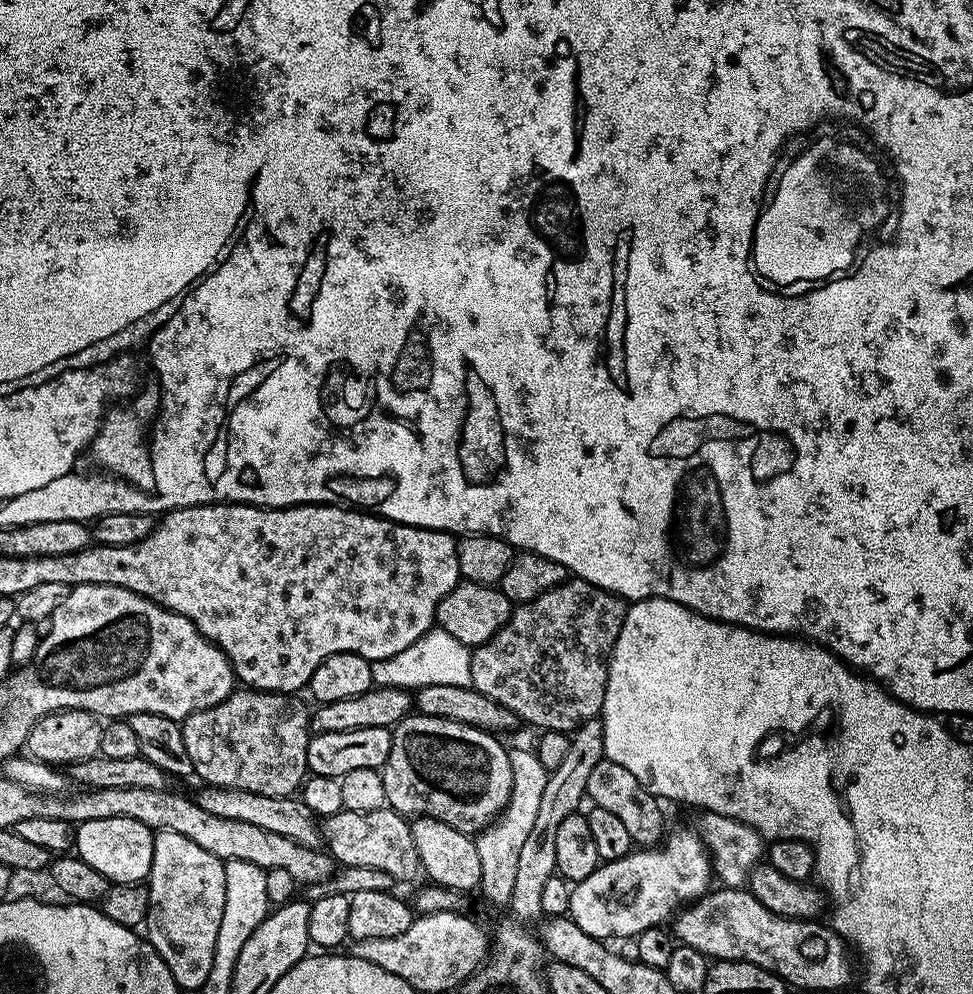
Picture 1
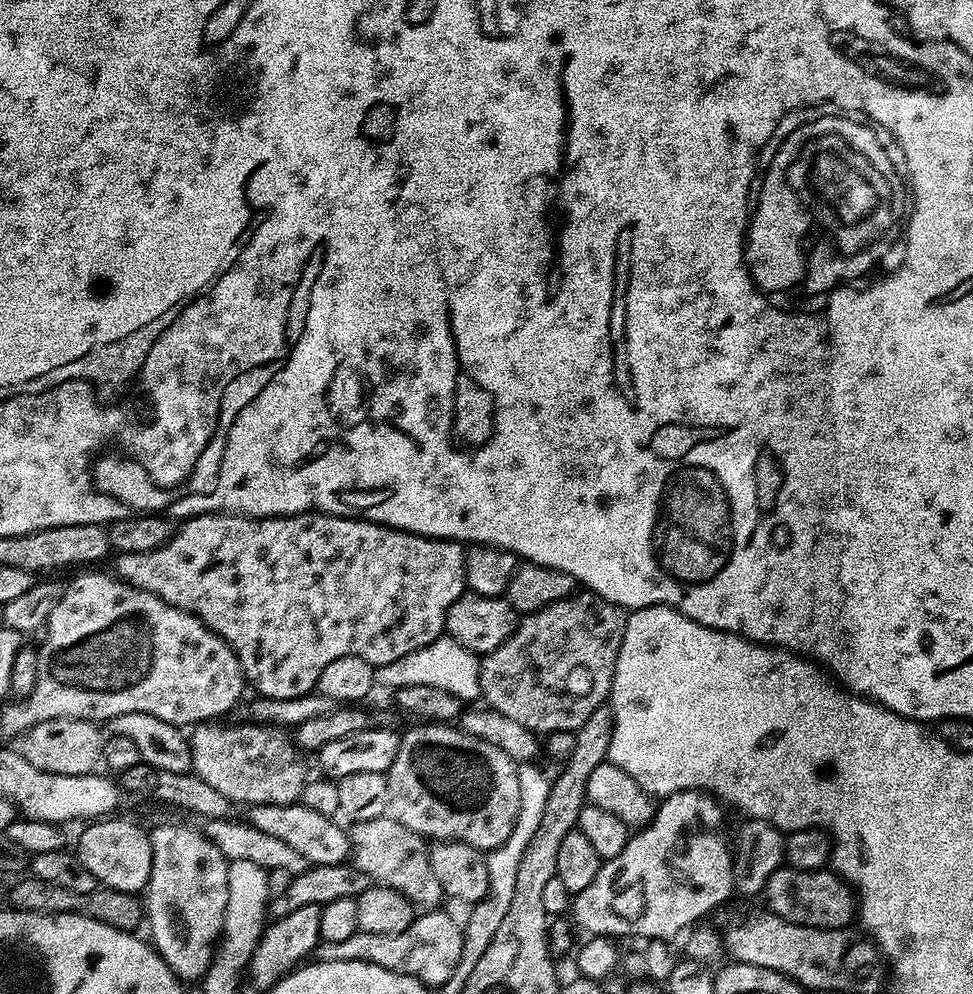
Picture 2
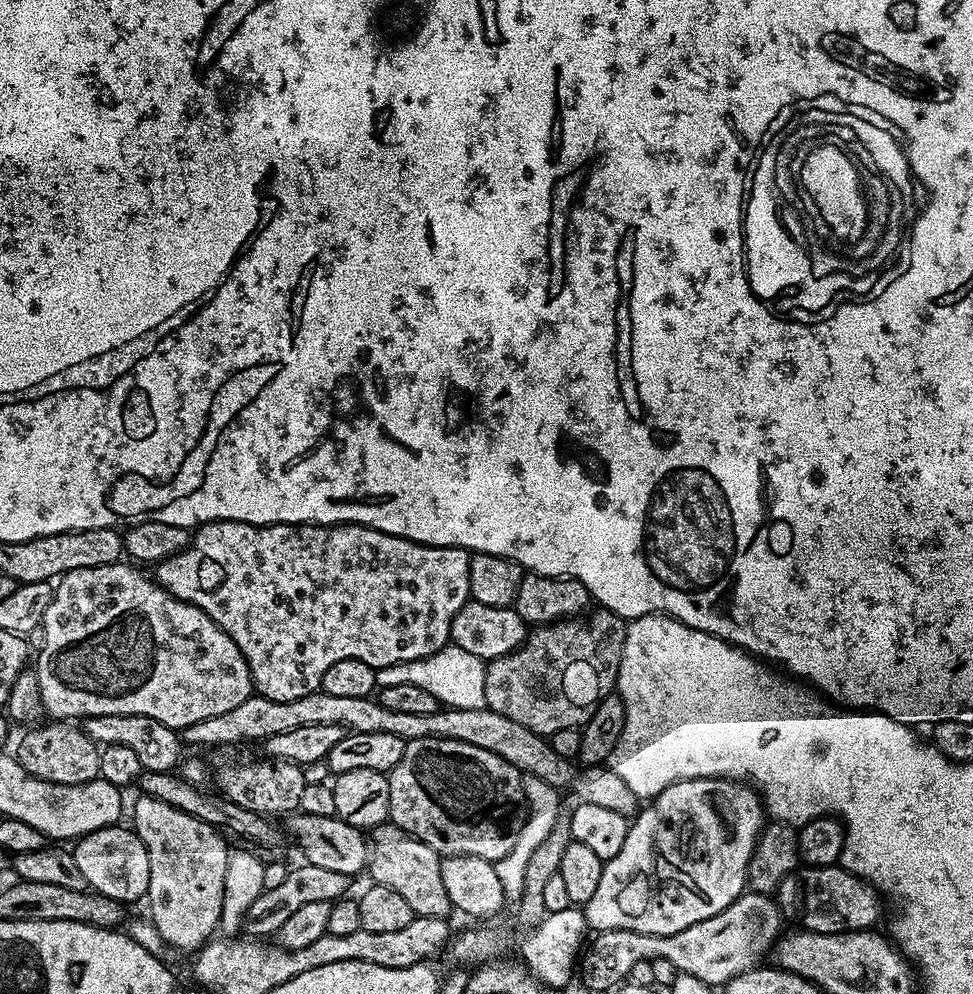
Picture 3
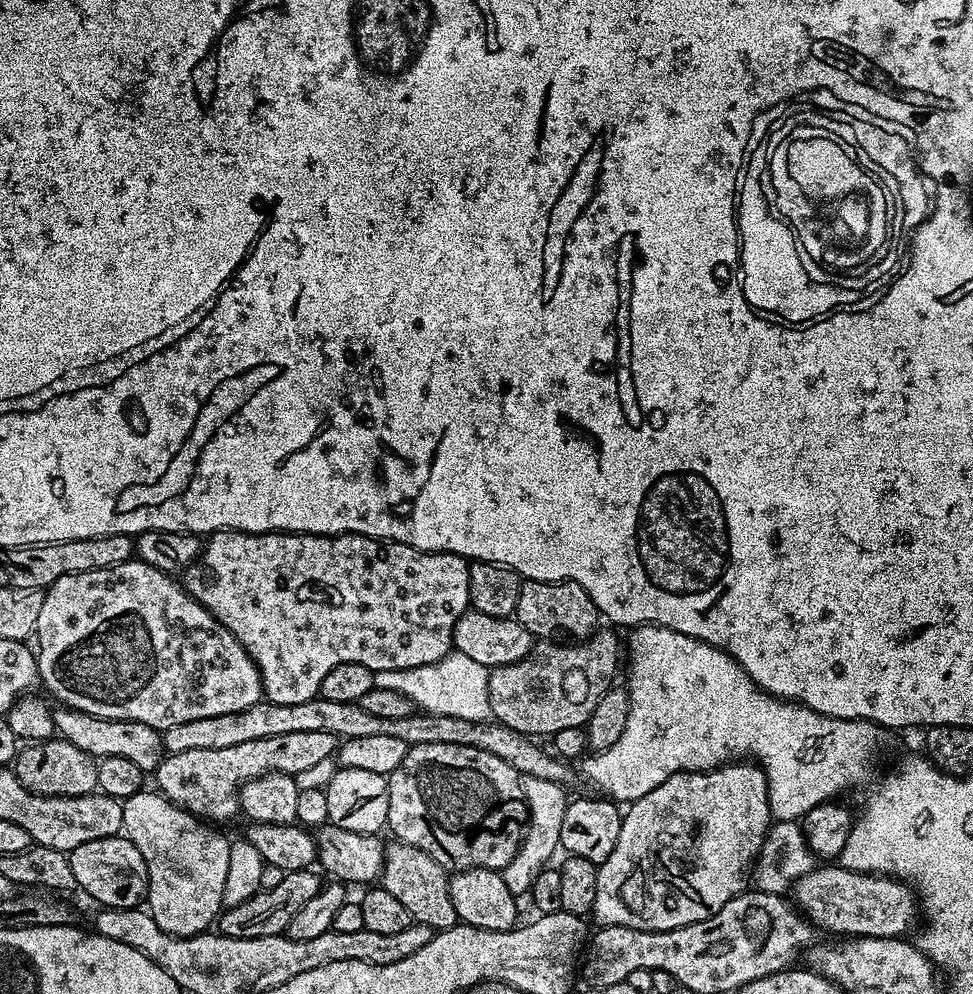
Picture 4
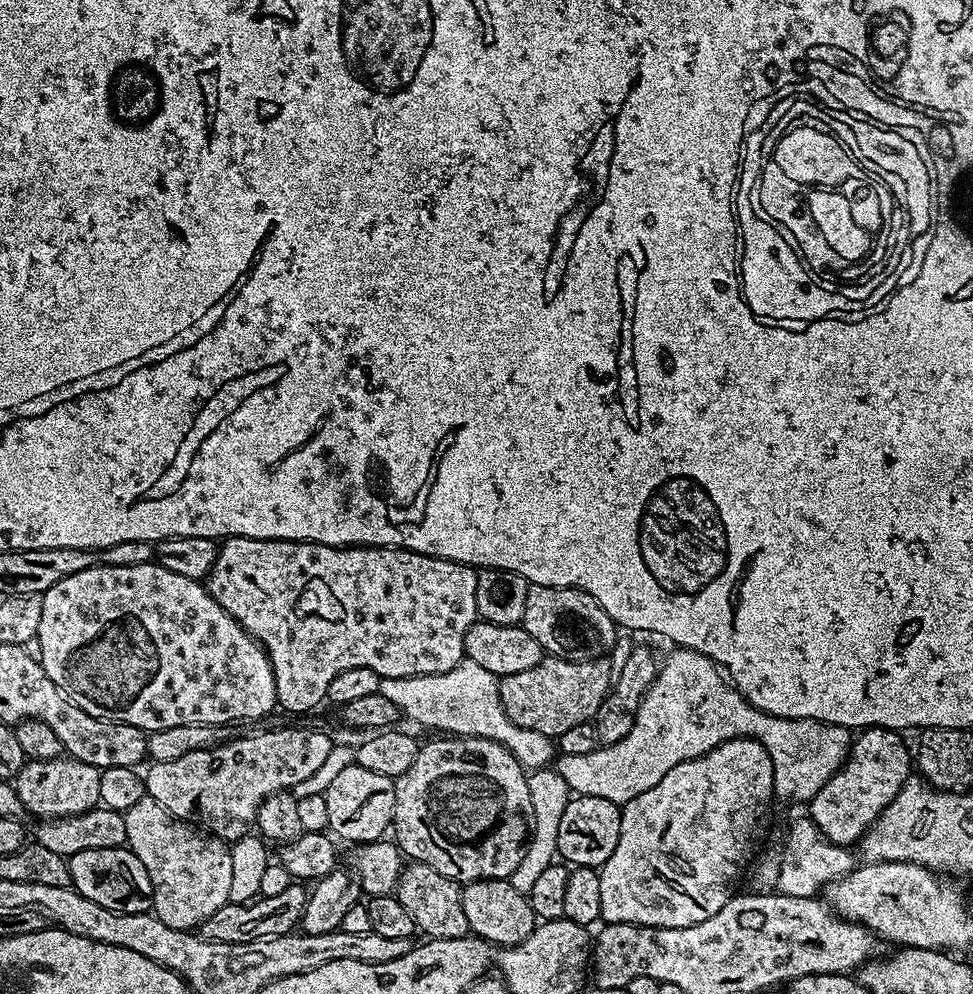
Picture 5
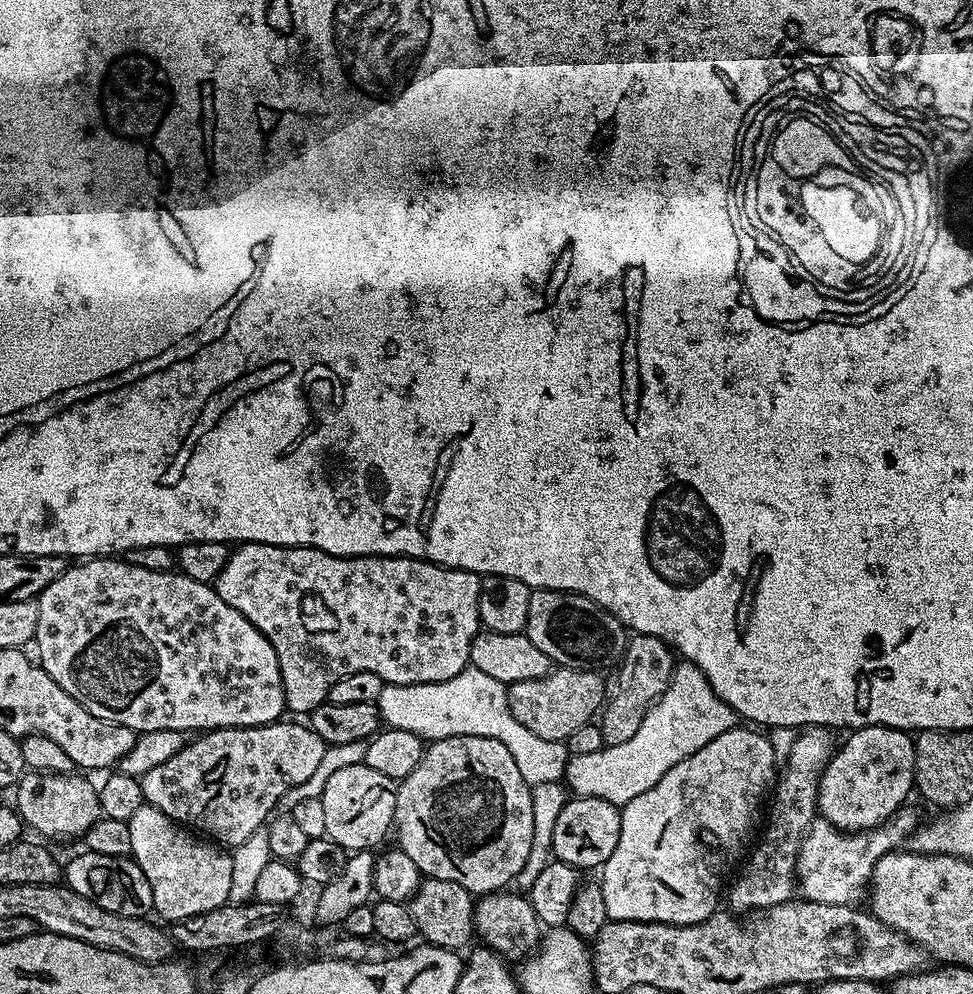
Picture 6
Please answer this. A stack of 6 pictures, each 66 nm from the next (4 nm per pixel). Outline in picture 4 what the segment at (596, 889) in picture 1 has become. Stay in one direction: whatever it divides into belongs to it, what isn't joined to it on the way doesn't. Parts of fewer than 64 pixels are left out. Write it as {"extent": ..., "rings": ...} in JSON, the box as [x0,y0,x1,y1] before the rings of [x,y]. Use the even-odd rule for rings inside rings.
{"extent":[592,762,774,932],"rings":[[[729,762],[718,768],[710,768],[706,772],[676,772],[670,778],[666,778],[666,782],[662,782],[654,790],[650,790],[650,794],[642,794],[642,798],[631,801],[627,808],[620,821],[618,842],[614,846],[610,858],[606,858],[597,867],[598,894],[594,894],[592,912],[601,920],[599,922],[601,925],[626,926],[647,932],[669,932],[675,928],[685,928],[691,924],[702,922],[706,918],[718,914],[718,910],[722,910],[722,906],[726,906],[726,902],[730,902],[745,891],[750,884],[750,869],[756,863],[762,842],[774,820],[768,801],[768,776],[756,762]]]}

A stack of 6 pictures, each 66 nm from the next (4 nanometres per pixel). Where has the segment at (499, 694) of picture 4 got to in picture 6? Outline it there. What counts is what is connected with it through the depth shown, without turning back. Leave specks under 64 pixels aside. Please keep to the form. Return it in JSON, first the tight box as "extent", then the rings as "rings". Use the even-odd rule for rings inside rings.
{"extent":[508,666,606,741],"rings":[[[556,666],[542,678],[511,685],[508,688],[508,705],[514,718],[531,733],[542,739],[567,741],[568,736],[574,734],[574,730],[578,730],[578,726],[593,723],[594,717],[603,709],[606,703],[606,688],[604,692],[604,684],[600,681],[600,676],[601,673],[596,670]]]}

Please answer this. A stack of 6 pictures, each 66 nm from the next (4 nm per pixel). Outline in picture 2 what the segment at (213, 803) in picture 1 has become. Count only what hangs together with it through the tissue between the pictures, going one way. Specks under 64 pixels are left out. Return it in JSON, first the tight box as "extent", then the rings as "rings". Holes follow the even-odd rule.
{"extent":[247,802,352,866],"rings":[[[303,802],[294,804],[253,804],[247,809],[247,823],[252,824],[262,834],[270,834],[270,838],[279,838],[298,850],[302,858],[309,865],[321,864],[322,866],[334,866],[343,864],[349,859],[352,851],[352,843],[348,840],[348,832],[340,829],[333,817],[326,814],[318,814],[318,810],[310,810]]]}

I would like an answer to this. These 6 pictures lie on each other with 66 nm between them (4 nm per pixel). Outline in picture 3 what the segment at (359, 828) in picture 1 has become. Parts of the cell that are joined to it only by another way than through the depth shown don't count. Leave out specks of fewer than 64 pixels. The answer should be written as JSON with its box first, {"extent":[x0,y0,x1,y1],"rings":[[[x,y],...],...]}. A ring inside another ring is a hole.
{"extent":[370,822,453,919],"rings":[[[385,822],[370,832],[370,878],[372,884],[390,886],[410,906],[413,916],[445,919],[453,911],[450,894],[442,882],[441,855],[426,842],[414,838],[397,824]]]}

